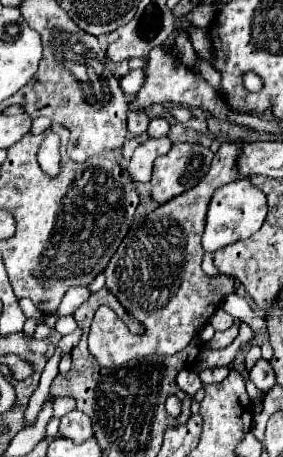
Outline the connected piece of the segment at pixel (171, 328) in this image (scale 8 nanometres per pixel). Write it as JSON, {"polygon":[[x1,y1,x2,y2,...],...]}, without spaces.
{"polygon":[[226,140,212,160,210,172,190,192,168,200,152,210,130,232,112,256,106,274,106,288,120,300,128,314,140,320,154,344,154,354,172,356,184,350,204,328,210,316,222,306,228,294,234,294,234,278,218,274,210,278,202,268,202,232,206,226,206,208,216,188,238,180,238,156,244,142]]}

